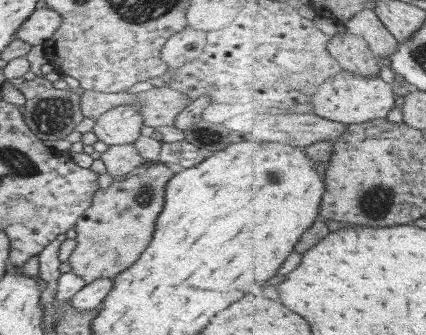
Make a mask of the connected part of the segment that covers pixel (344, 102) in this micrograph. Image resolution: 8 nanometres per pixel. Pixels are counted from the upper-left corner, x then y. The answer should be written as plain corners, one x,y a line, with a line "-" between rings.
343,70
328,78
318,92
312,96
311,105
313,113
332,121
345,123
346,125
363,124
374,119
385,119
392,111
396,101
396,94
392,91
392,85
386,83
380,76
364,77

